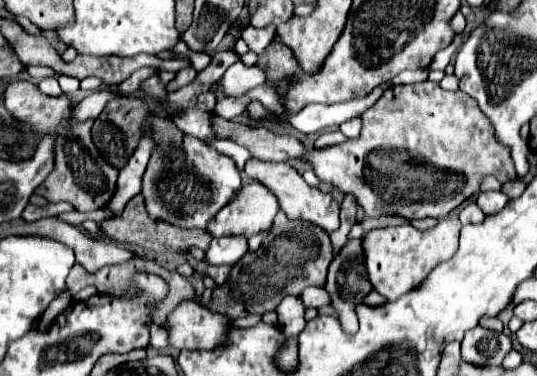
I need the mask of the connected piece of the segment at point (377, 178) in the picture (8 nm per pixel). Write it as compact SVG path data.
M425 80L419 84L407 86L391 86L377 100L377 104L367 110L361 118L361 134L355 140L347 140L337 146L327 148L311 148L307 150L295 136L273 134L265 126L251 128L245 124L223 120L221 116L213 116L213 130L219 138L229 138L241 146L245 146L255 158L269 162L289 162L291 158L301 158L311 164L313 172L321 182L333 184L335 190L347 194L351 192L365 216L403 216L407 220L417 218L443 218L459 204L463 204L469 196L479 192L479 182L483 176L491 174L499 182L515 180L513 160L509 156L509 148L499 144L493 136L491 122L483 116L477 102L465 92L447 92L437 82Z

